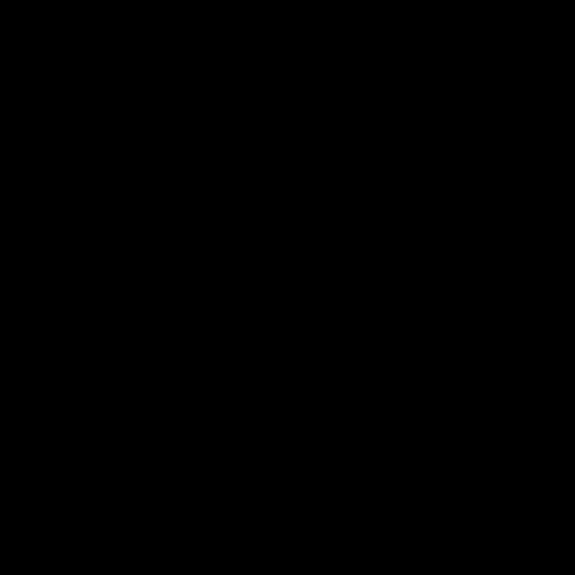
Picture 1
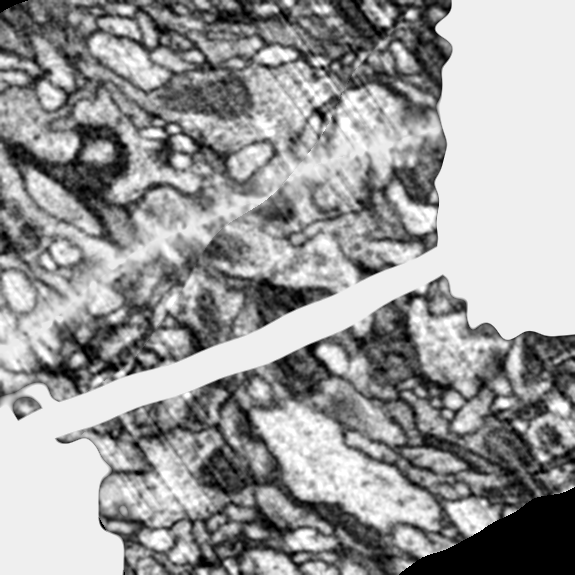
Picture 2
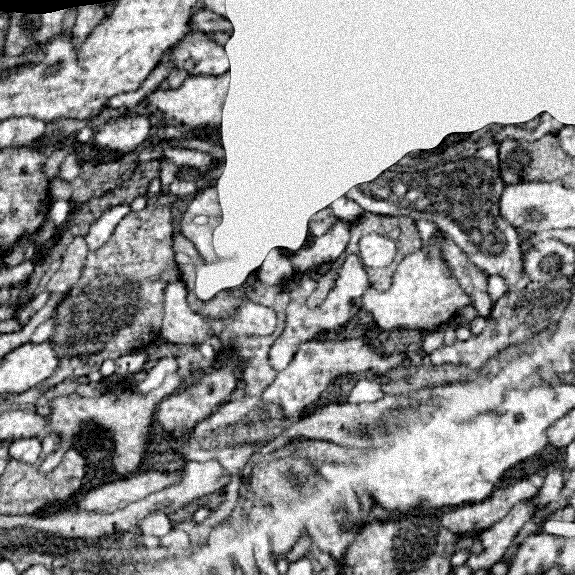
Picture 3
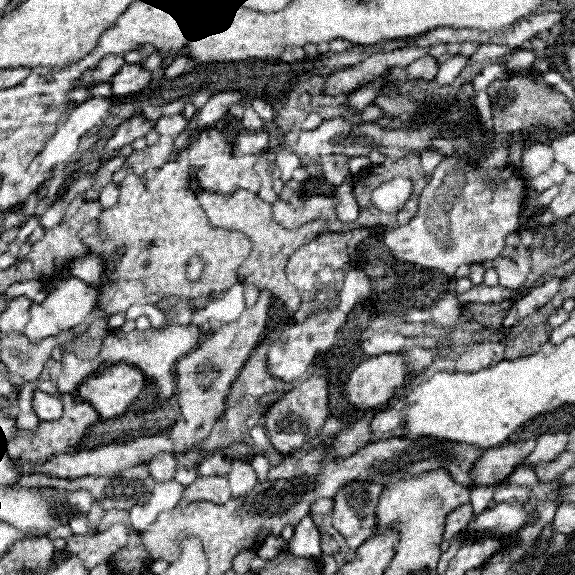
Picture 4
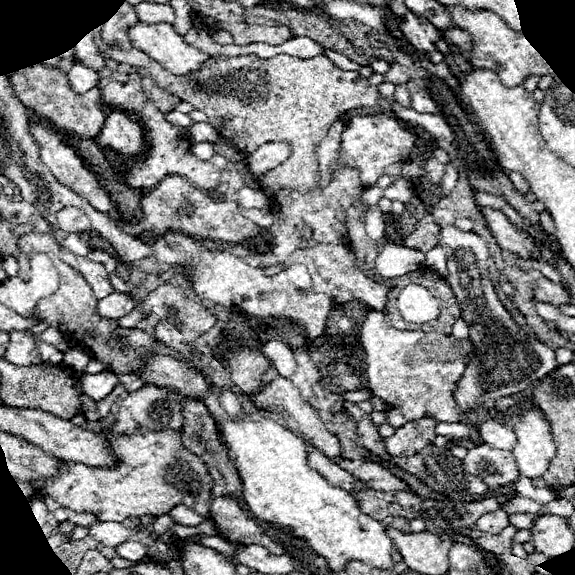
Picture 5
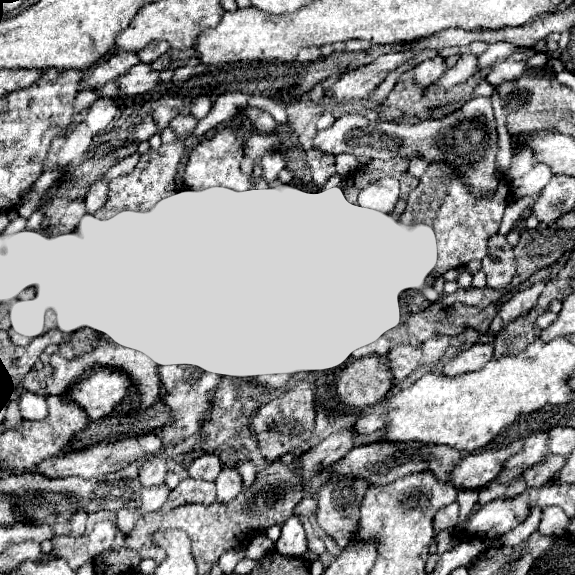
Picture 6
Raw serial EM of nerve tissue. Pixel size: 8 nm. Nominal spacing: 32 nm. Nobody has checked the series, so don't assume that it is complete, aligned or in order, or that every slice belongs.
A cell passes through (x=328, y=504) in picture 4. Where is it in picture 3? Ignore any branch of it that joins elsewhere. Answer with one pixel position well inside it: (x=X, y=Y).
(x=305, y=544)

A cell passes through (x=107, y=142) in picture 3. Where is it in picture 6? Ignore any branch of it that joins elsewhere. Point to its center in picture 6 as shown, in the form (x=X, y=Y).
(x=141, y=79)

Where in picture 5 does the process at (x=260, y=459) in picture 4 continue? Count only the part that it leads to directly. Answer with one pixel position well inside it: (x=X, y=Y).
(x=135, y=317)

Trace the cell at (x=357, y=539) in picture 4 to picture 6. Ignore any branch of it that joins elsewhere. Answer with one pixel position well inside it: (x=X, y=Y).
(x=339, y=503)

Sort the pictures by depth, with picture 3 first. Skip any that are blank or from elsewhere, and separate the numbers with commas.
3, 2, 5, 6, 4

